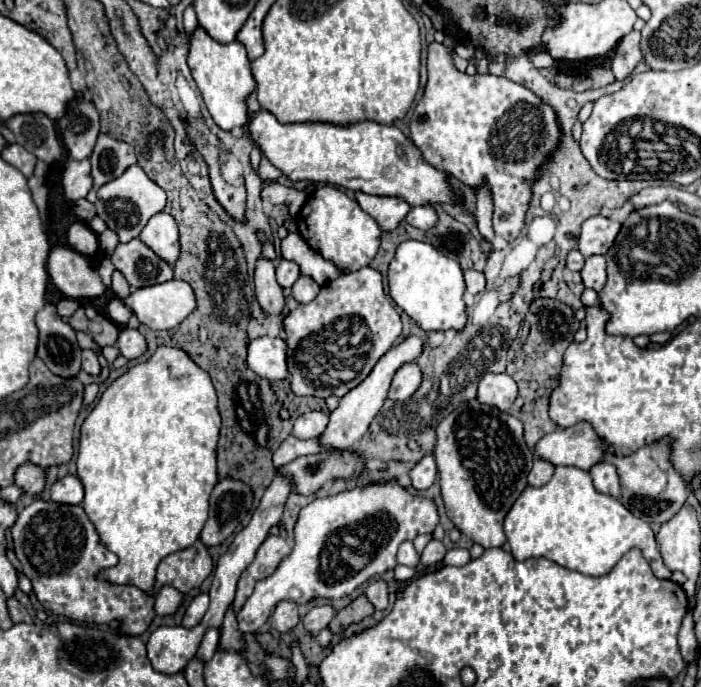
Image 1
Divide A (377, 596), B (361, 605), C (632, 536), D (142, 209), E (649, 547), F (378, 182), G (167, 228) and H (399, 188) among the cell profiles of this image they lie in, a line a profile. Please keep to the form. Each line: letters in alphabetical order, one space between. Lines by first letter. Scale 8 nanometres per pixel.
A
B
C E
D
F H
G

